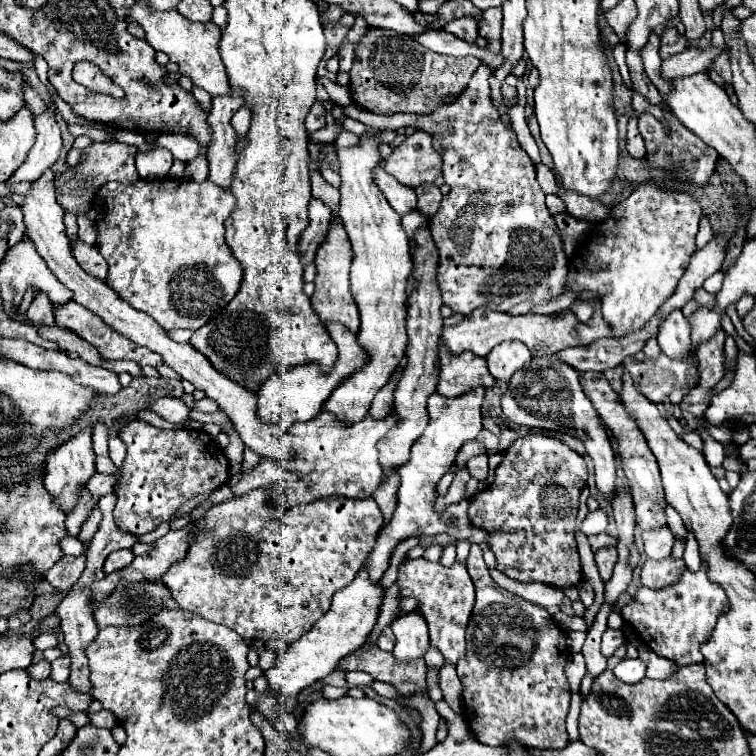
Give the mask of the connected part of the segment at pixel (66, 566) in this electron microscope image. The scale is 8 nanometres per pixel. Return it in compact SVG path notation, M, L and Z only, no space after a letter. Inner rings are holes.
M64 556L60 558L52 570L48 570L48 574L44 576L54 588L58 590L66 590L66 588L72 588L74 582L78 580L78 576L82 574L84 570L84 556L78 556L78 558L72 558L72 556Z

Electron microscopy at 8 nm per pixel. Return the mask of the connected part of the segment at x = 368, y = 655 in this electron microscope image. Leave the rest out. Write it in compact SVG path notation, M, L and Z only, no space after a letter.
M376 644L362 646L358 652L346 656L340 668L368 672L374 680L392 684L400 694L412 694L426 686L426 664L422 658L420 662L402 664L390 652L376 648Z

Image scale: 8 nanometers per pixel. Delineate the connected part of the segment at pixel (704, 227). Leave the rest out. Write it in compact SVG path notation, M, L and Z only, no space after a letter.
M702 218L702 220L700 220L700 232L698 232L698 246L696 246L696 250L702 250L702 248L710 242L712 236L714 236L714 232L712 232L708 220Z

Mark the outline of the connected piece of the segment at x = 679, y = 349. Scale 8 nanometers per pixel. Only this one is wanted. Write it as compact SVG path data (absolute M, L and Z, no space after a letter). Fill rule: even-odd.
M672 310L658 328L658 344L670 358L684 358L688 354L688 322L682 310Z

